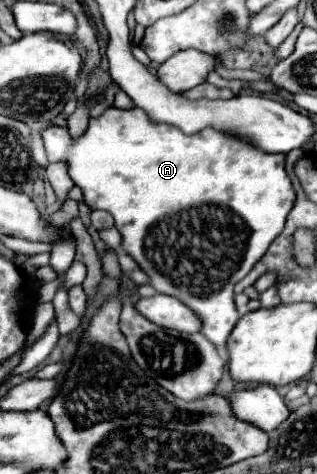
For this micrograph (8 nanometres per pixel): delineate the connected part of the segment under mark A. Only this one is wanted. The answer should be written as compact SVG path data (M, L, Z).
M140 108L104 110L98 118L90 118L88 130L78 140L68 138L66 128L58 126L46 128L42 140L49 163L68 162L68 174L82 190L88 208L106 210L114 216L122 234L122 252L132 256L148 274L150 286L186 304L200 318L200 332L222 348L240 318L234 304L234 286L280 234L296 198L284 172L284 154L260 152L212 128L186 136L176 126L152 124Z

